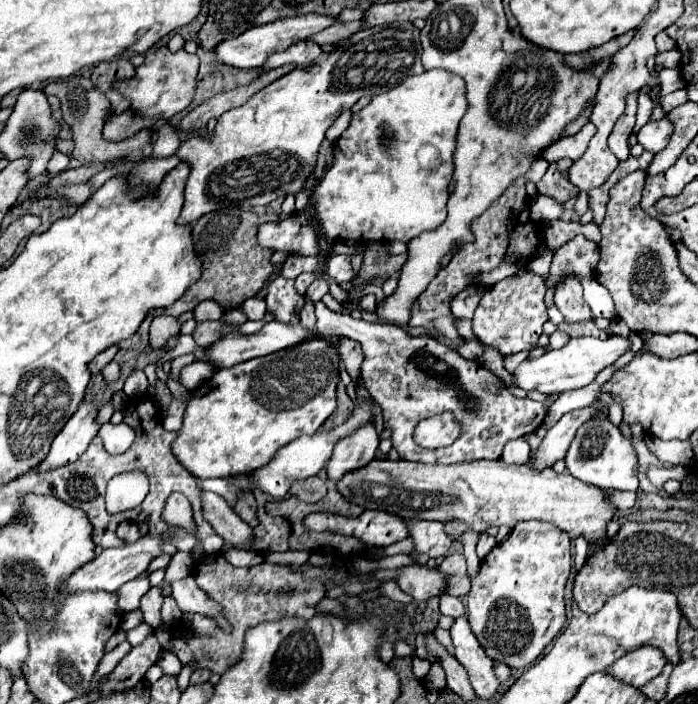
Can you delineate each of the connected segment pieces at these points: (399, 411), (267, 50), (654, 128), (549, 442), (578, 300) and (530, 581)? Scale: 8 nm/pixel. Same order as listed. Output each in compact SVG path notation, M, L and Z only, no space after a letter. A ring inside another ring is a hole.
M323 302L315 304L315 314L317 314L317 330L321 334L327 336L347 336L355 342L361 344L363 354L365 354L365 362L363 362L363 384L367 388L367 392L381 404L383 408L383 420L385 420L385 428L393 430L393 448L401 454L401 458L405 460L415 460L415 462L425 462L425 464L455 464L455 462L473 462L473 460L499 460L503 446L509 440L521 438L527 432L535 432L541 424L543 418L547 414L549 404L555 402L555 398L559 394L551 394L547 404L543 402L533 402L527 398L515 398L509 390L503 390L503 394L487 394L487 390L483 390L485 382L497 382L499 378L489 372L485 366L481 366L477 360L465 360L461 358L457 352L449 350L447 346L443 346L441 342L421 336L421 338L411 338L407 336L405 330L397 328L397 326L389 326L389 324L369 324L365 320L355 320L349 314L343 316L339 312L329 310ZM441 412L453 412L455 418L459 418L461 422L461 438L457 438L453 442L453 446L449 448L435 448L435 450L427 450L421 448L413 442L413 428L417 426L417 422L421 418L427 416L435 416Z
M305 14L299 18L285 18L279 22L271 22L271 24L263 24L263 26L255 26L251 30L245 30L241 36L237 38L229 38L223 40L215 46L215 60L223 66L231 66L231 68L239 68L239 70L251 70L251 68L259 68L271 54L285 50L287 46L291 46L293 42L305 40L311 34L321 32L323 28L335 24L337 20L321 16L321 14Z
M667 118L659 122L647 122L637 134L639 144L645 150L653 150L653 152L661 152L667 146L669 136L671 136L671 122L667 122Z
M595 400L587 408L567 412L553 428L549 428L549 432L543 438L543 442L539 444L539 448L531 450L529 466L535 470L545 470L545 468L551 468L557 460L563 460L567 446L571 444L571 438L575 436L575 430L583 422L587 422L587 418L597 414L597 406L599 406L599 400Z
M565 276L555 288L555 306L561 310L567 322L591 320L591 310L583 300L583 288L577 276Z
M519 522L507 540L497 544L483 560L479 572L471 580L467 620L481 648L491 660L505 662L509 668L527 668L533 664L545 646L559 634L565 624L565 584L571 572L571 542L569 536L547 522Z

